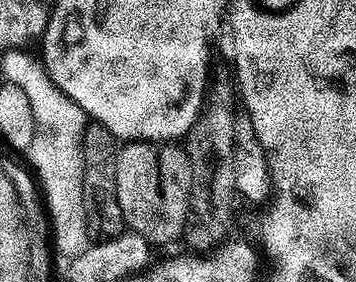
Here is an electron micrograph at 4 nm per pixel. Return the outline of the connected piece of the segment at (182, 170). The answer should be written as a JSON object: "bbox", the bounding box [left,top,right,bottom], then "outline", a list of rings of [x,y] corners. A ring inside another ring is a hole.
{"bbox":[116,140,190,245],"outline":[[[134,140],[116,153],[116,189],[125,225],[149,245],[179,241],[189,226],[190,162],[176,142]]]}

